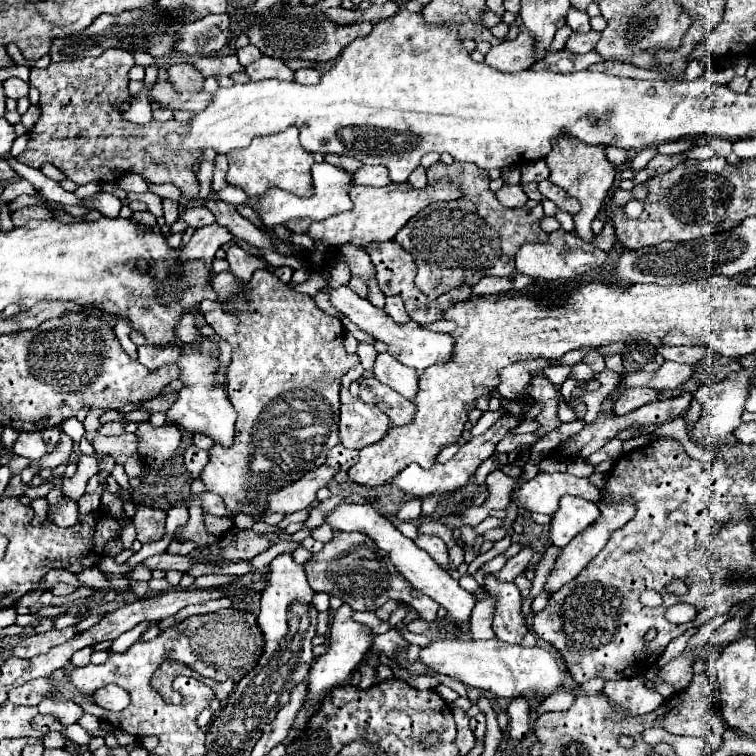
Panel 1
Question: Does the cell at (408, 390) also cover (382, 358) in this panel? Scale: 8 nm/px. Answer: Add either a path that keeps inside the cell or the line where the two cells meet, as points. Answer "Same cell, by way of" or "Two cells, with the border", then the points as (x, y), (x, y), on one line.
Same cell, by way of (394, 373)

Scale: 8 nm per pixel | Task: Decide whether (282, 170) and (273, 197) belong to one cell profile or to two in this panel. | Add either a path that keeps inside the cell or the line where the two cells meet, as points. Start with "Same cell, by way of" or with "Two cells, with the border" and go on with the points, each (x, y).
Two cells, with the border (256, 198), (259, 198), (272, 186), (277, 186), (283, 191), (297, 195), (297, 197), (311, 196), (311, 169), (316, 163)

